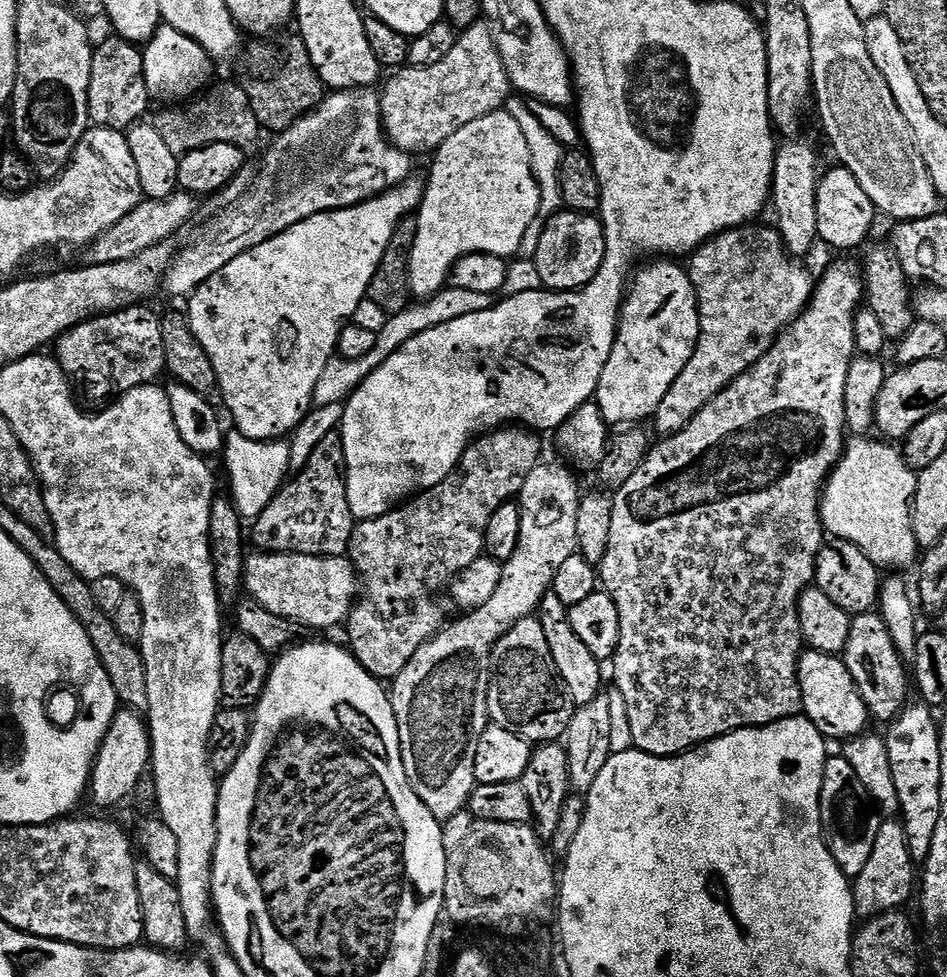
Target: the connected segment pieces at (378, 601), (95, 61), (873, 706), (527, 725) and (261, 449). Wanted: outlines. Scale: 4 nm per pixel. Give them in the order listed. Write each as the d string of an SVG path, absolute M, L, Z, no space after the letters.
M504 426L481 435L469 444L456 469L438 486L419 493L384 516L361 520L353 527L346 556L356 569L362 591L346 621L346 644L358 663L377 680L395 680L416 651L445 627L444 608L436 601L436 595L484 552L484 531L490 526L490 514L519 497L530 470L541 463L540 440L536 436L539 435L535 431L524 426Z
M115 34L109 35L109 40L104 40L95 45L92 50L92 65L90 66L90 94L88 95L88 119L97 128L109 128L115 132L124 132L127 129L134 127L136 124L141 123L145 119L144 116L148 112L148 104L153 103L150 90L146 86L146 70L144 69L144 53L137 45L133 44L131 40L123 40L120 36Z
M879 611L863 612L852 617L850 638L846 638L842 659L846 670L850 670L850 678L854 678L854 686L858 686L858 694L862 694L862 702L866 702L869 717L873 721L895 720L910 700L910 668L894 646L894 638L890 638Z
M531 615L525 620L519 620L496 643L492 651L492 677L488 687L489 721L510 730L510 734L518 734L531 745L539 746L567 737L568 727L576 709L576 704L566 690L566 682L562 682L562 674L558 674L558 666L554 666L554 654L550 654L550 642L546 642L546 634L539 619Z
M235 430L225 435L225 446L222 453L226 458L226 468L230 478L232 493L230 499L241 519L255 520L262 510L269 505L276 493L283 487L289 475L289 450L291 445L284 440L262 441L248 439Z

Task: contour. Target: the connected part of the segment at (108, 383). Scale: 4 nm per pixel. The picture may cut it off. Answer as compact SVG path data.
M123 308L85 318L55 341L54 358L65 376L92 400L115 397L165 375L161 317L148 308Z

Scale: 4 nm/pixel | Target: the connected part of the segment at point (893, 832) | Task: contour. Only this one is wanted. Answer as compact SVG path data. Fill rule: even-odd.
M896 818L881 819L878 838L874 838L874 851L870 853L862 874L858 874L852 884L857 917L871 918L881 916L884 912L903 909L904 903L912 896L912 887L915 884L917 887L918 868L910 854L903 823Z

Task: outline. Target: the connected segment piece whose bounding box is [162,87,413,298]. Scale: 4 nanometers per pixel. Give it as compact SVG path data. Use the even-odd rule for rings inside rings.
M375 87L333 91L325 95L324 101L310 114L294 122L294 126L290 126L285 132L279 133L273 139L276 141L269 146L268 153L264 156L264 165L261 166L260 173L255 173L247 194L228 208L215 213L211 217L212 221L197 234L196 241L177 251L162 277L162 288L172 296L191 297L198 286L218 274L222 266L234 262L238 254L246 254L254 250L254 246L262 246L262 242L290 230L290 226L314 214L365 204L367 200L374 200L409 179L413 175L413 157L393 146L392 141L385 136L384 121L380 118L380 95Z

